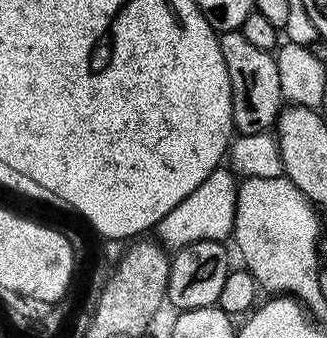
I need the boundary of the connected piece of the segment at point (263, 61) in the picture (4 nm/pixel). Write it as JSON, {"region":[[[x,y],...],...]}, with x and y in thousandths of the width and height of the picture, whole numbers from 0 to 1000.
{"region":[[[685,89],[670,101],[676,166],[700,201],[700,249],[713,284],[713,367],[731,396],[810,396],[844,370],[872,293],[859,272],[859,225],[847,225],[841,160],[749,118],[740,89]]]}

